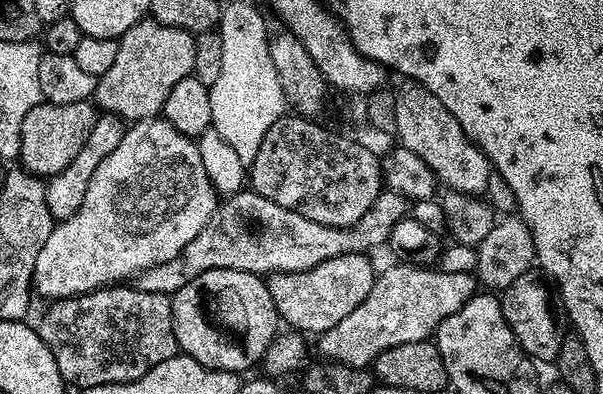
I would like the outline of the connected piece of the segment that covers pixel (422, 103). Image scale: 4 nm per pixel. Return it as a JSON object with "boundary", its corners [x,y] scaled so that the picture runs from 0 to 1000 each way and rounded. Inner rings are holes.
{"boundary":[[[673,211],[657,239],[657,307],[652,335],[660,343],[658,355],[663,365],[677,383],[690,383],[690,393],[697,393],[703,414],[710,414],[720,447],[741,482],[771,495],[804,492],[809,444],[816,434],[814,414],[799,381],[781,358],[769,322],[756,312],[756,292],[750,292],[750,282],[743,282],[743,272],[736,272],[736,261],[730,261],[730,251],[723,251],[723,241],[716,241],[716,231],[710,231],[701,216]]]}

